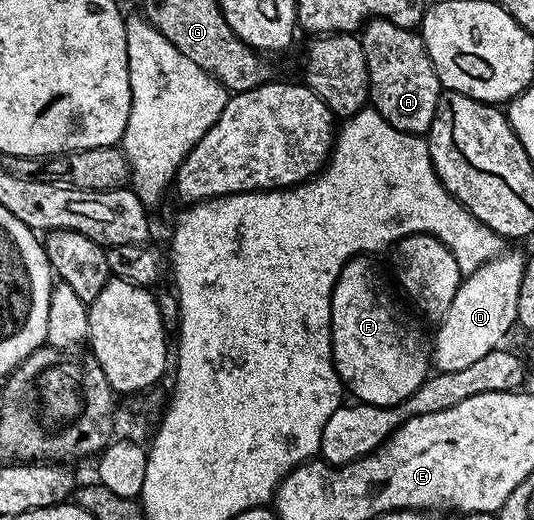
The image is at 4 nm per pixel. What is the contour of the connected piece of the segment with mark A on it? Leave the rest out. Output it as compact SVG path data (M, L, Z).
M371 18L365 23L359 34L363 44L363 56L367 56L367 72L369 73L369 102L372 109L379 111L383 120L391 124L396 130L405 134L428 135L431 120L435 116L435 104L443 92L441 81L425 51L425 43L421 40L420 33L399 28L391 24L386 18Z

